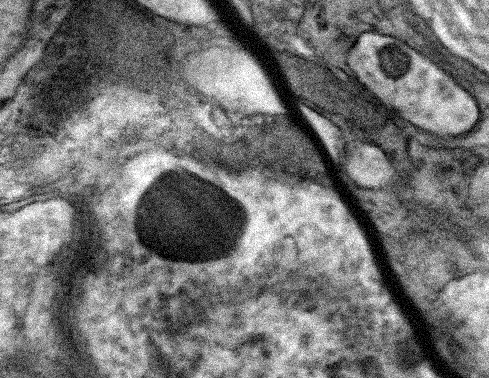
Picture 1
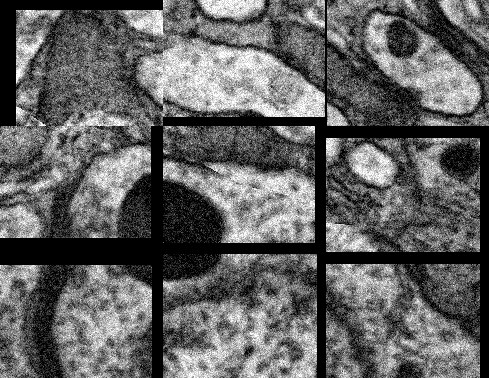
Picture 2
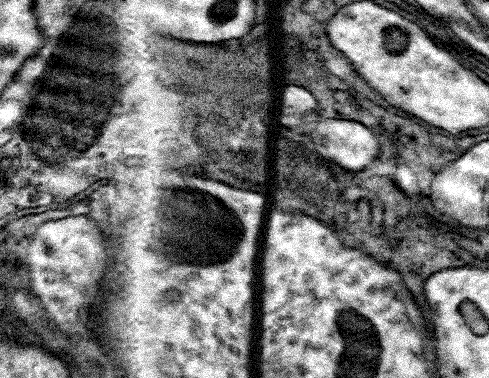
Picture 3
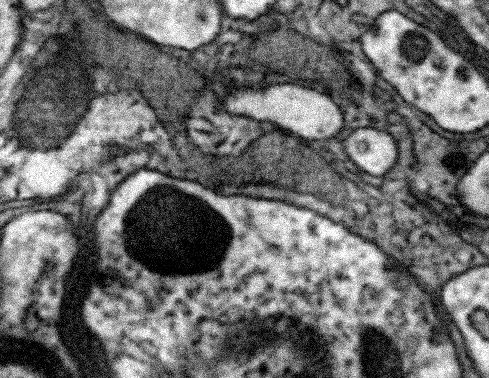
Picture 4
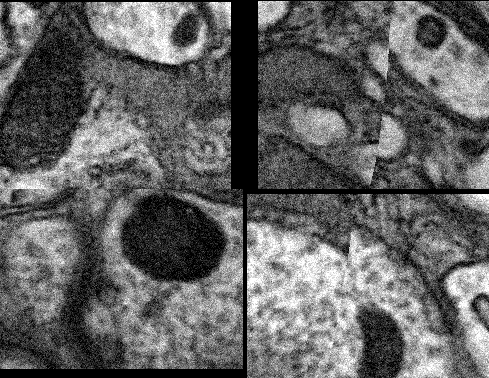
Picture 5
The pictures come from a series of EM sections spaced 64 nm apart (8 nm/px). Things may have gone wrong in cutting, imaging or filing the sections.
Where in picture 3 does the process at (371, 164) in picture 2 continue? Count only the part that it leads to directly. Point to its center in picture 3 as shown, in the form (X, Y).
(346, 142)

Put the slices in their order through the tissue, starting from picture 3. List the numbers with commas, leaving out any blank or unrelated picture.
3, 5, 4, 1, 2

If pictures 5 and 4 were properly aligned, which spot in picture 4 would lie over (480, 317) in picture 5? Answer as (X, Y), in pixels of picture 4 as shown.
(476, 328)

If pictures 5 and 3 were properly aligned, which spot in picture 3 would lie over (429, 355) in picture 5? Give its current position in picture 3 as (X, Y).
(411, 359)

